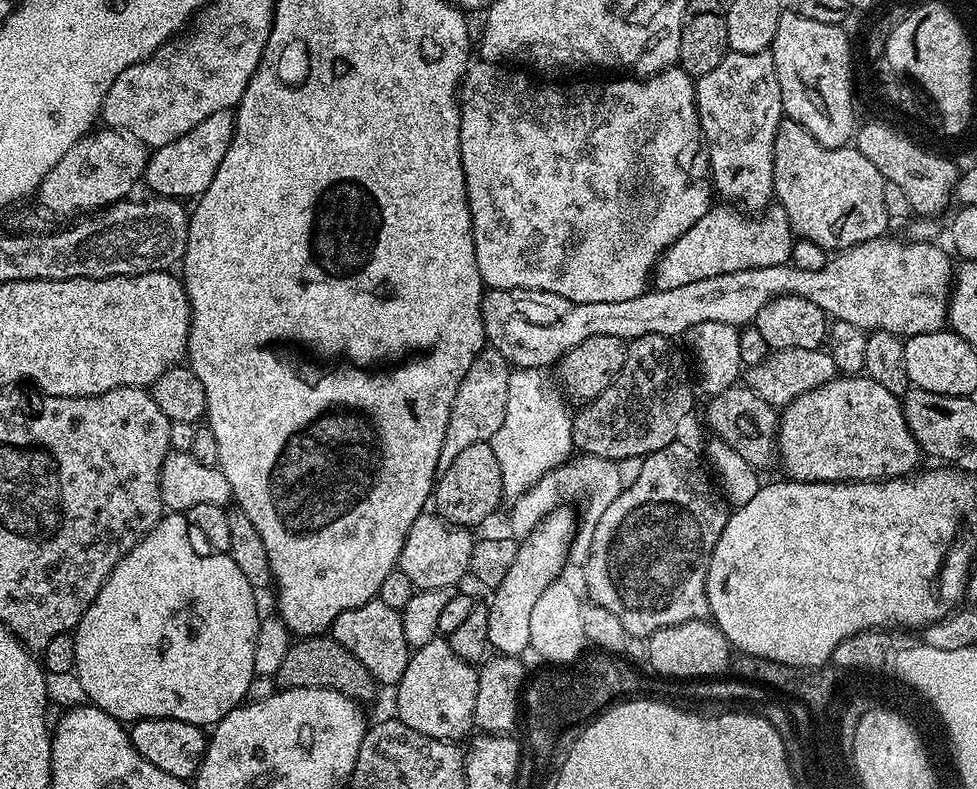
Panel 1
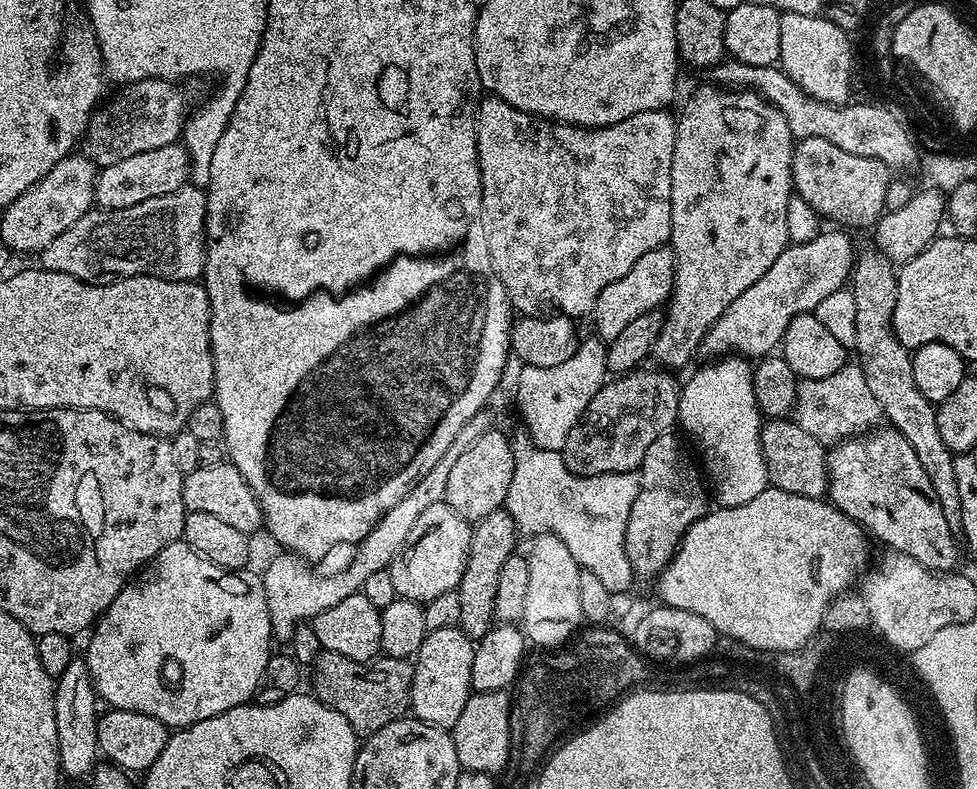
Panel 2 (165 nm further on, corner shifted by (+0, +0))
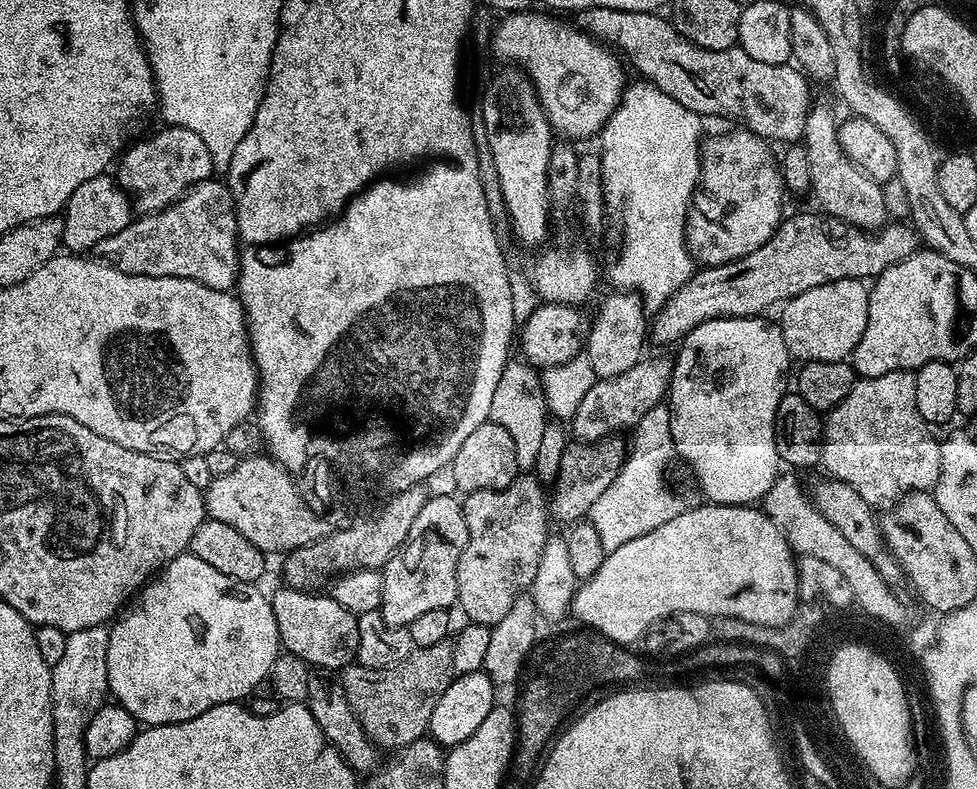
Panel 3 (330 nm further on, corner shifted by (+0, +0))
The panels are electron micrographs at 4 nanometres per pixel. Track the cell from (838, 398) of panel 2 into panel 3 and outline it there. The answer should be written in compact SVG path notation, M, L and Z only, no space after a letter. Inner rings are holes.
M891 372L877 380L857 379L856 385L827 413L823 421L822 468L833 480L854 486L862 498L873 508L880 510L891 506L910 492L928 492L935 489L940 474L940 440L932 437L929 425L918 414L916 405L916 373Z

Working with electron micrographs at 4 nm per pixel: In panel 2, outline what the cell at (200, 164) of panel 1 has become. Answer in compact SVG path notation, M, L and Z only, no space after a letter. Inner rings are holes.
M180 142L158 146L158 150L146 150L146 154L122 158L122 162L114 162L99 169L96 177L95 207L100 210L118 210L126 206L138 206L138 202L146 202L150 198L158 198L162 194L170 194L184 187L189 183L191 171L192 163L188 151Z

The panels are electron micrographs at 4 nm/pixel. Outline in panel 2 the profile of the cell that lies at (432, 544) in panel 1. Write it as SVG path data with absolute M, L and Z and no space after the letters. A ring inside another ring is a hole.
M441 502L429 506L418 517L414 530L410 530L410 538L406 538L406 546L388 568L390 578L394 578L397 597L425 605L438 598L438 594L456 591L466 570L466 558L472 545L472 530L470 521L459 516L449 504Z

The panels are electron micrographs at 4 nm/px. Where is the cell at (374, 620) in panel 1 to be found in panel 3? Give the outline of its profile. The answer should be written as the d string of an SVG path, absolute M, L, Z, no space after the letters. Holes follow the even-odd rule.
M280 586L280 589L276 593L271 593L270 599L272 601L272 609L274 610L274 622L278 622L278 634L280 635L280 646L281 649L289 656L297 656L302 658L316 670L339 670L341 668L348 667L349 664L353 663L356 658L356 651L358 650L358 622L356 621L355 614L350 610L346 610L346 606L342 606L331 594L324 594L324 596L316 596L320 594L309 594L300 588L289 588L287 586Z

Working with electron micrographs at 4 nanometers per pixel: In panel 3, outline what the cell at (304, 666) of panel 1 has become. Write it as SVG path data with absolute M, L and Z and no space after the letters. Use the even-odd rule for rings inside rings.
M452 640L438 642L435 646L413 648L410 658L402 658L398 666L386 670L370 670L358 663L339 669L338 679L358 722L381 749L399 750L410 742L425 739L430 714L438 706L438 698L454 678Z

